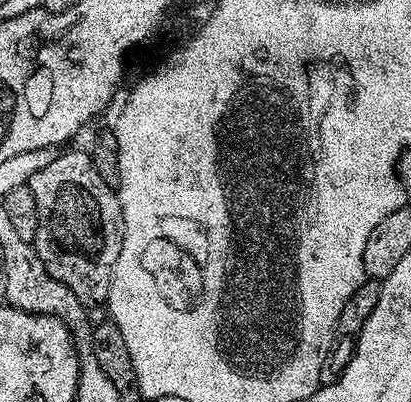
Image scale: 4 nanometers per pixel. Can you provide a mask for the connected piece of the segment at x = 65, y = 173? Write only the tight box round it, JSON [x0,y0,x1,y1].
[31,151,124,303]

